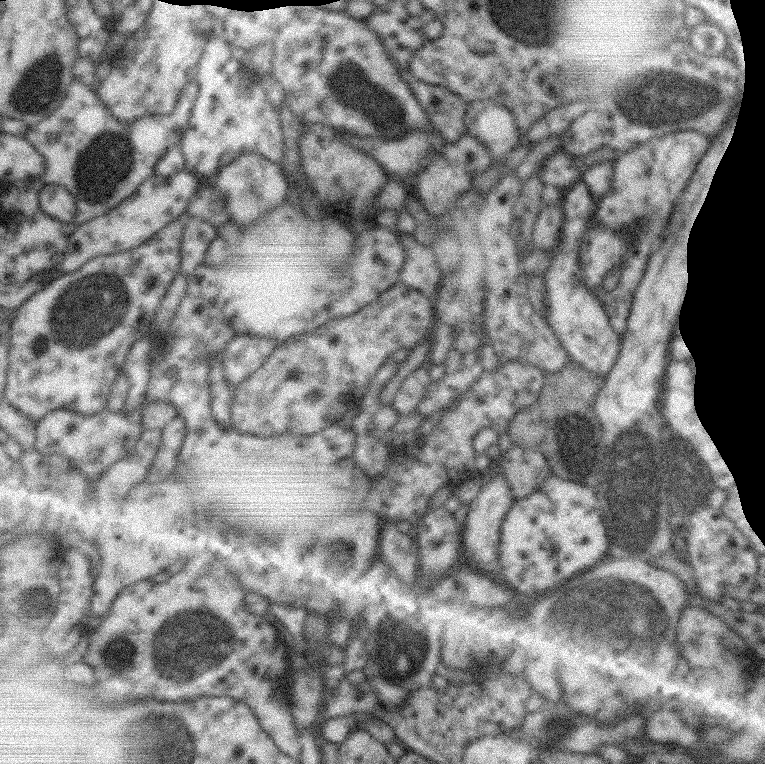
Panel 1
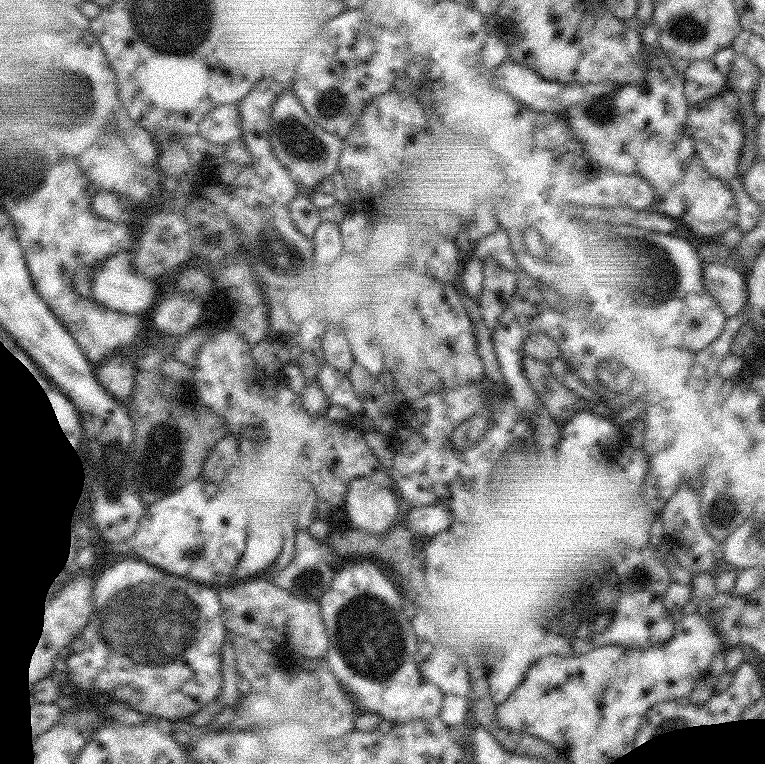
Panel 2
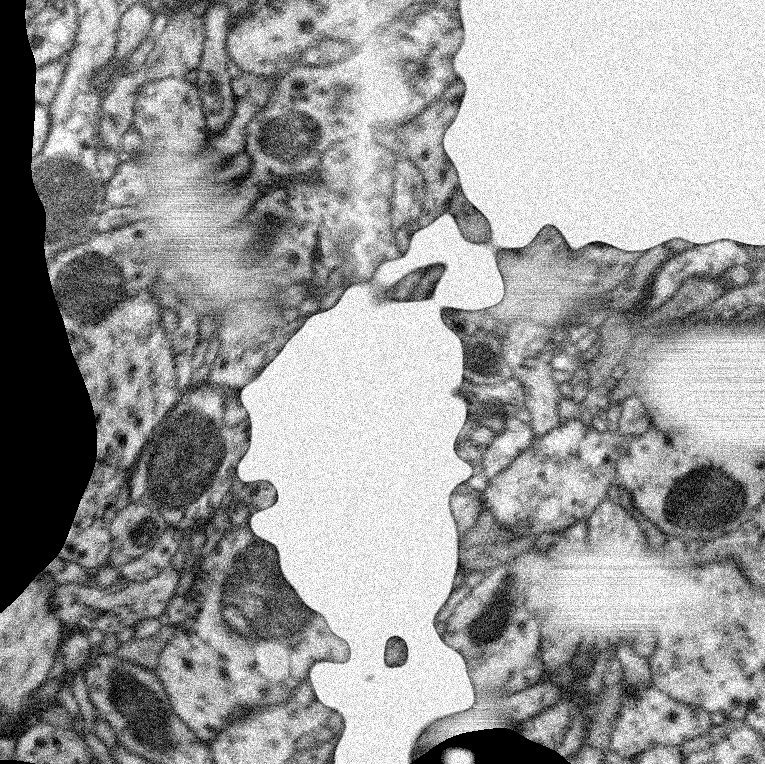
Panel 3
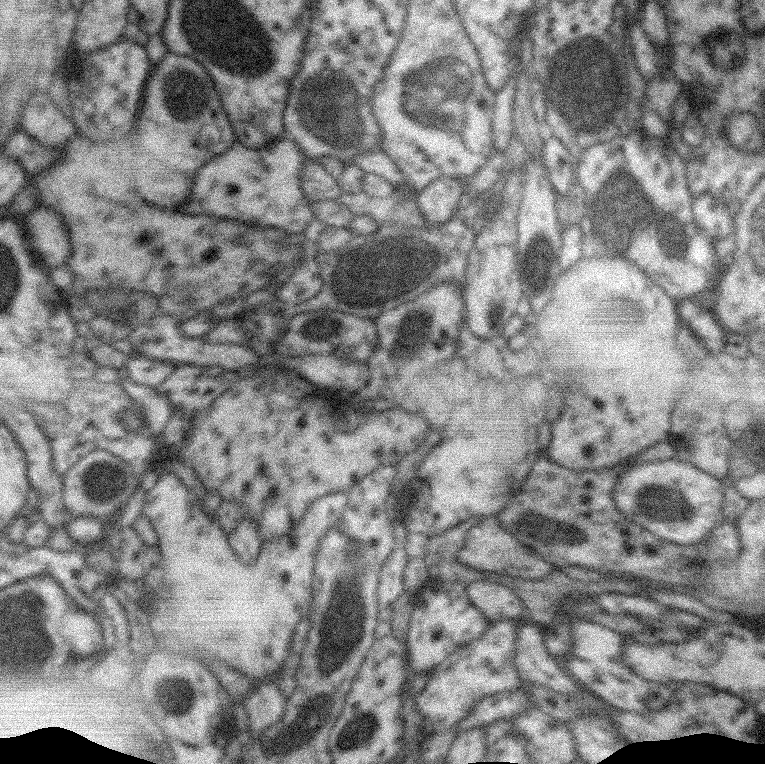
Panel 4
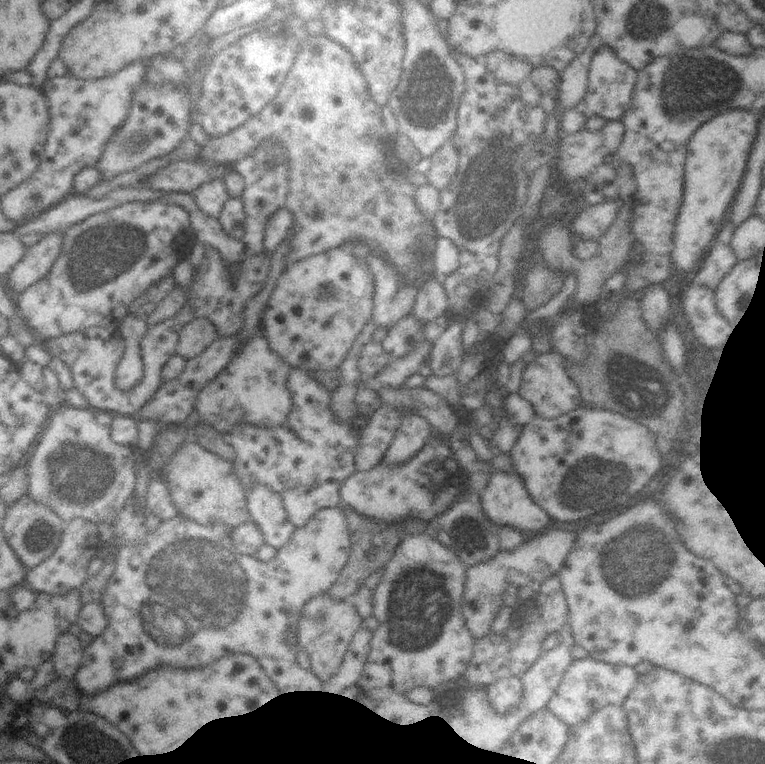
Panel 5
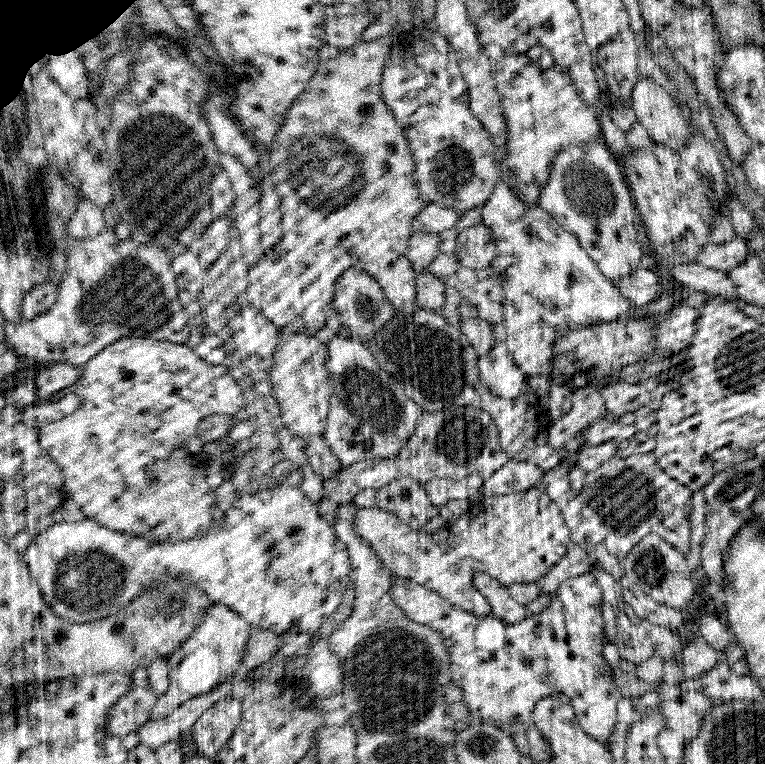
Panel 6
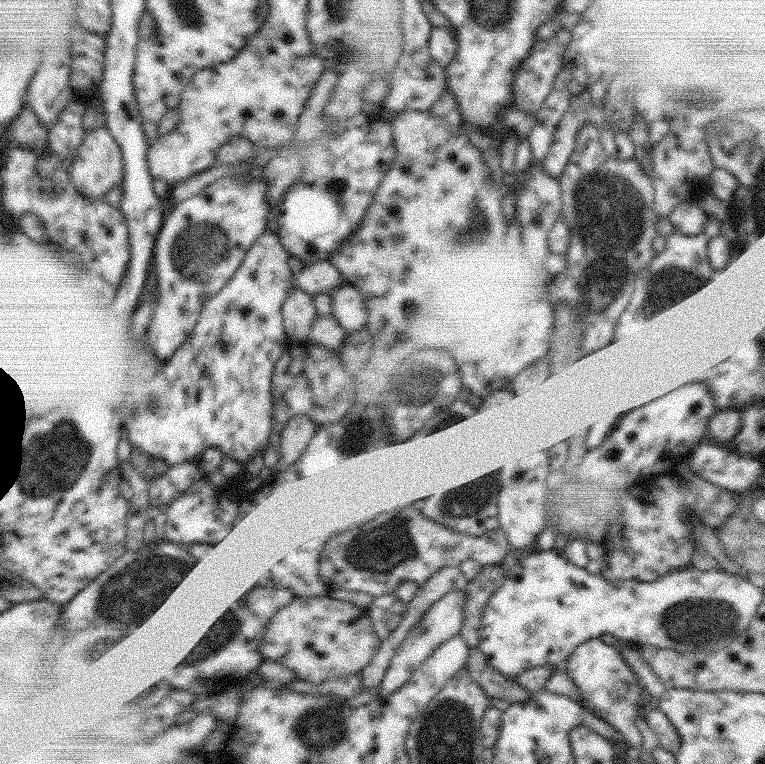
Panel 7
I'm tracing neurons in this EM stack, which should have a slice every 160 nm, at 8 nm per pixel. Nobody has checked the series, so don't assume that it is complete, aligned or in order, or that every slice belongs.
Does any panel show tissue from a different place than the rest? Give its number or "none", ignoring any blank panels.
none

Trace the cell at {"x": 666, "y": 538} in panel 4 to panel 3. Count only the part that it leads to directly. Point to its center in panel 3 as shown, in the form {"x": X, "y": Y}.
{"x": 703, "y": 480}

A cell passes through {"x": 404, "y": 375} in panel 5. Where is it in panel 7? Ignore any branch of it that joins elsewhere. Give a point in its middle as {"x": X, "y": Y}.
{"x": 398, "y": 548}

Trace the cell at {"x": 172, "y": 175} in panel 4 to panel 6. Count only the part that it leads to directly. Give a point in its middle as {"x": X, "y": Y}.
{"x": 639, "y": 288}

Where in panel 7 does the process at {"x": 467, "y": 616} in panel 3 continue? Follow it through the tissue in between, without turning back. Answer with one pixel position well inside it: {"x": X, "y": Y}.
{"x": 534, "y": 761}

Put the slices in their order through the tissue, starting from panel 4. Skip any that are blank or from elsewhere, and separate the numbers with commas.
4, 6, 7, 3, 5, 2, 1

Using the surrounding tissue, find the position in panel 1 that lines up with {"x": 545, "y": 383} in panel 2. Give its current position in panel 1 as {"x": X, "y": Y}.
{"x": 170, "y": 448}

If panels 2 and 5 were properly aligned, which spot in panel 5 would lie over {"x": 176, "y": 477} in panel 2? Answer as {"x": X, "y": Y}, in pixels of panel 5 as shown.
{"x": 602, "y": 395}

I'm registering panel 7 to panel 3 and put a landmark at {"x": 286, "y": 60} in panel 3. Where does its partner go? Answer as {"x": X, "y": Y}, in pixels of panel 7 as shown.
{"x": 207, "y": 165}

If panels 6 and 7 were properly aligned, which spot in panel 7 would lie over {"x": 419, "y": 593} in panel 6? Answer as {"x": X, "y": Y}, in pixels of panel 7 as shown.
{"x": 427, "y": 673}

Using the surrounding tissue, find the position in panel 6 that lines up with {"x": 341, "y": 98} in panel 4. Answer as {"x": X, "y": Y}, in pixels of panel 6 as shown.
{"x": 440, "y": 165}

